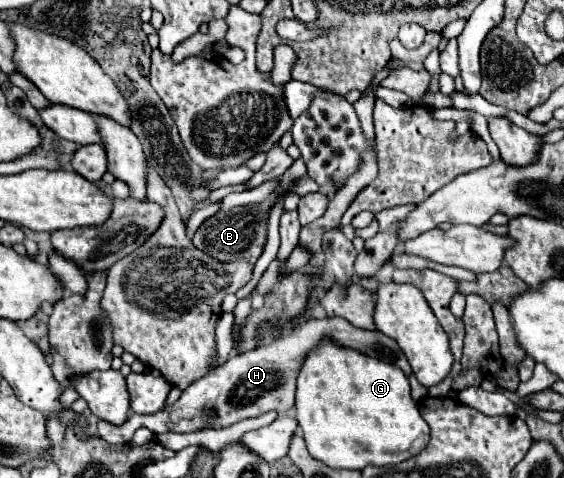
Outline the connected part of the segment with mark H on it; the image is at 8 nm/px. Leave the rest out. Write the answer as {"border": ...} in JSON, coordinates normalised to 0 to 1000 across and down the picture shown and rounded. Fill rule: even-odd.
{"border":[[[548,665],[534,678],[527,678],[523,690],[505,699],[498,711],[491,711],[477,724],[466,724],[466,728],[459,724],[452,732],[438,732],[424,745],[413,745],[395,766],[371,778],[371,787],[346,795],[335,812],[324,816],[321,833],[303,854],[293,854],[293,858],[264,866],[264,870],[229,866],[229,874],[215,891],[200,891],[197,883],[176,879],[172,883],[176,912],[183,921],[190,921],[193,929],[225,929],[225,925],[232,925],[239,900],[250,891],[264,895],[275,908],[289,908],[300,900],[303,904],[342,904],[342,900],[356,900],[356,895],[402,895],[402,891],[420,887],[434,874],[463,870],[473,862],[498,866],[498,862],[520,854],[527,778],[530,778],[544,736],[551,728],[559,728],[562,715],[576,699],[587,703],[587,711],[594,711],[598,720],[629,728],[629,732],[637,732],[651,745],[661,745],[661,749],[676,749],[679,757],[693,757],[693,762],[707,766],[722,787],[729,782],[729,766],[725,766],[718,741],[704,728],[704,715],[697,707],[676,699],[672,690],[640,690],[640,686],[629,686],[626,678],[612,678],[612,669],[605,669],[605,665],[573,665],[573,669]]]}

